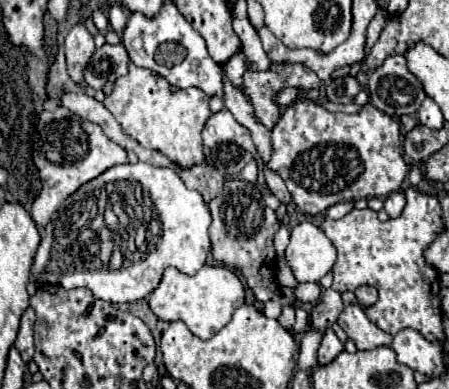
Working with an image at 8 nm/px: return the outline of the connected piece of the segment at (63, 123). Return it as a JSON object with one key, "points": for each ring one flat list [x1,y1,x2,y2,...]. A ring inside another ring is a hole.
{"points":[[57,107,55,111,43,111,37,121,37,137,33,139,33,163,39,169,41,191,31,207,31,217,39,227,43,227,63,199,67,199,83,183,95,179,109,167,127,163,127,153,121,145,113,143,99,125,85,121,65,107]]}

